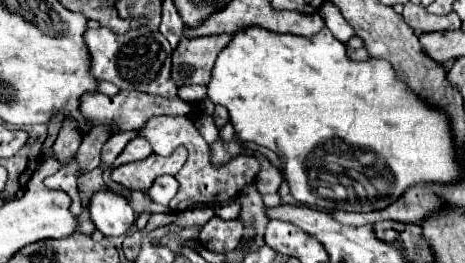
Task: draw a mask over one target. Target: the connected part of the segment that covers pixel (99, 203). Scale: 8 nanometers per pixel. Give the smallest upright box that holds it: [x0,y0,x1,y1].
[89,191,135,237]

